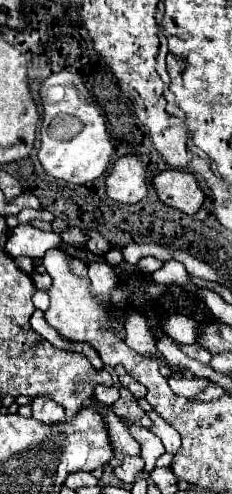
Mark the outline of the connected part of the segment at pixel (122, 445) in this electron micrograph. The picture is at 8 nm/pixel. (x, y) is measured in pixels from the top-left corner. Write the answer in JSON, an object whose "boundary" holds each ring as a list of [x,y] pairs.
{"boundary":[[[106,407],[106,425],[108,425],[110,441],[114,445],[114,459],[110,461],[110,467],[114,469],[120,463],[120,457],[122,455],[138,455],[140,445],[128,433],[128,429],[124,427],[124,423],[120,421],[120,417],[114,413],[112,407]]]}

